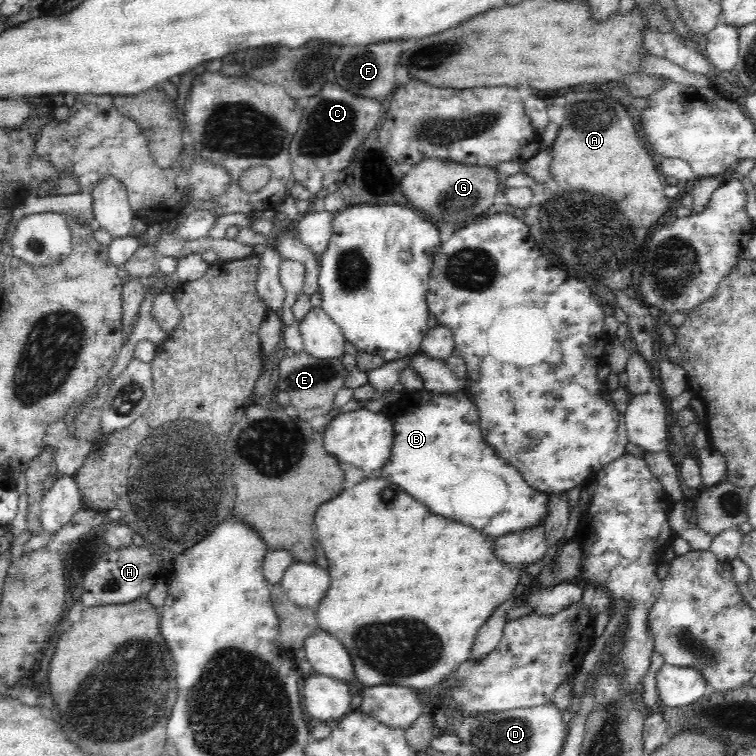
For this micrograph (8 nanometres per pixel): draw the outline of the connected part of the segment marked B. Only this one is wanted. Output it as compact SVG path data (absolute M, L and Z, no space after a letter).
M462 386L453 394L431 393L428 391L404 392L392 404L386 416L393 428L393 441L389 459L379 470L382 478L402 486L410 496L418 502L426 504L426 508L444 518L454 518L458 522L470 524L488 535L502 536L512 531L524 531L533 527L540 519L548 516L544 492L532 488L518 472L510 466L486 442L481 431L478 407L468 397Z

